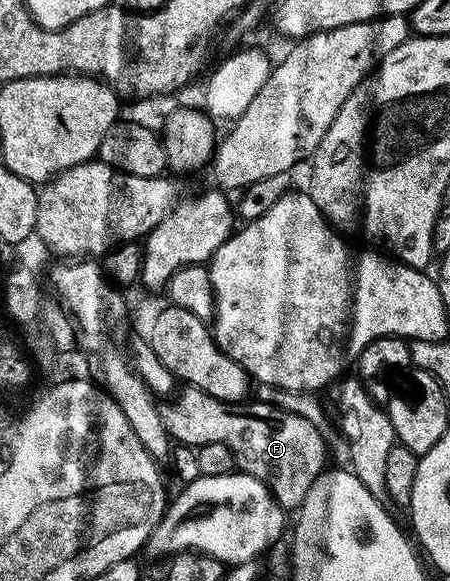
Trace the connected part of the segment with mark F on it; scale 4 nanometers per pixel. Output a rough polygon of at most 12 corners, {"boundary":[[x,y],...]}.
{"boundary":[[186,385],[161,409],[175,444],[232,449],[283,512],[327,470],[322,432]]}

